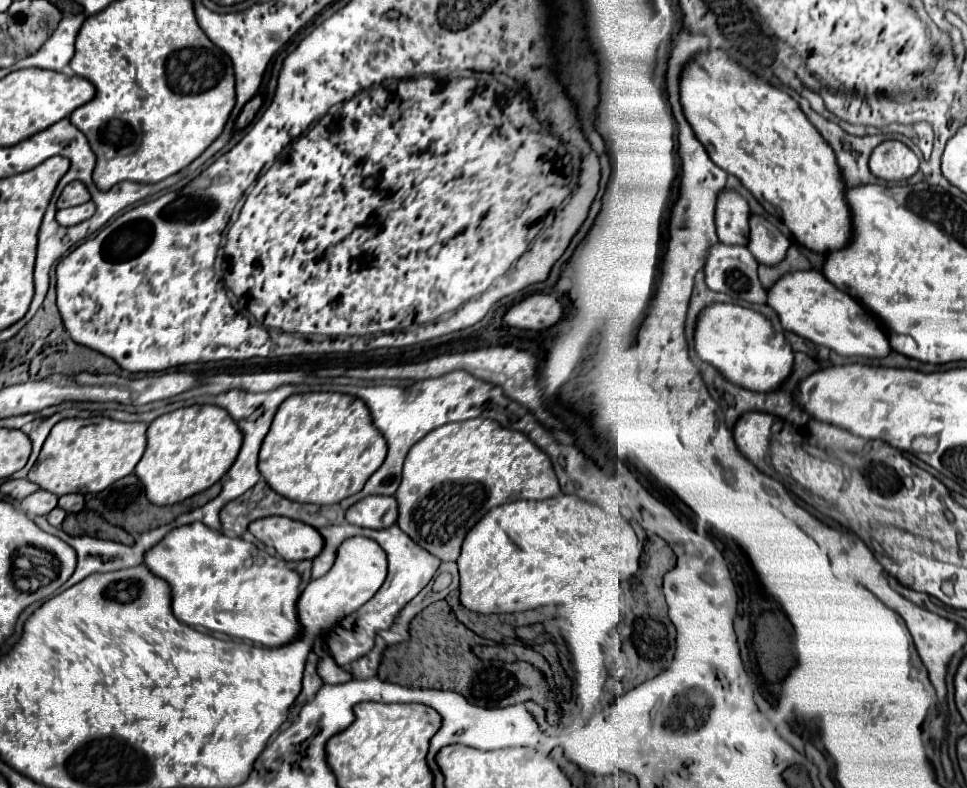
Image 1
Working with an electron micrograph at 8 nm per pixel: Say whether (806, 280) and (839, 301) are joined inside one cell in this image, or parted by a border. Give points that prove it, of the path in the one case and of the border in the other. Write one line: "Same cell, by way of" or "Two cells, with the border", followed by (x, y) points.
Same cell, by way of (826, 286)

